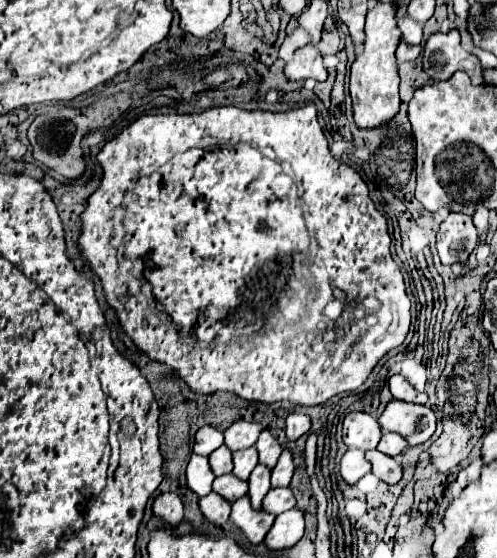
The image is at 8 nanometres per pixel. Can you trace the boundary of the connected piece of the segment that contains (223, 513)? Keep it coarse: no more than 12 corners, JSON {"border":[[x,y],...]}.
{"border":[[210,492],[200,498],[206,520],[222,526],[230,518],[232,504]]}

